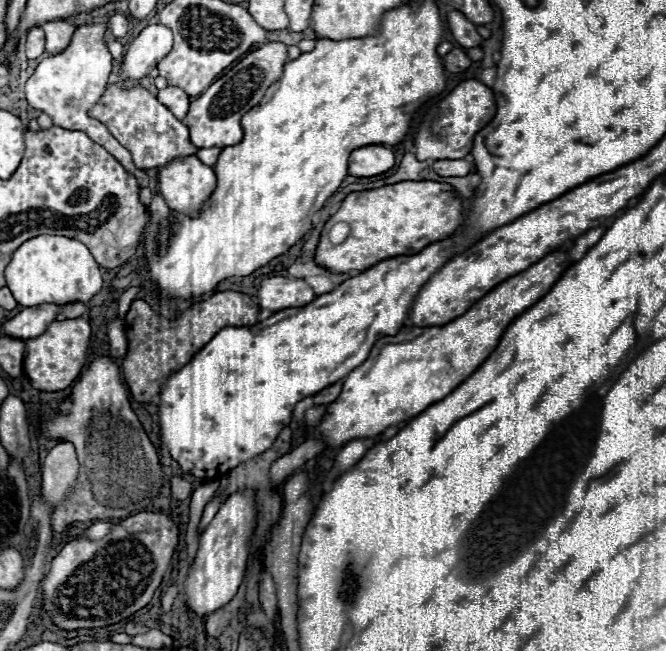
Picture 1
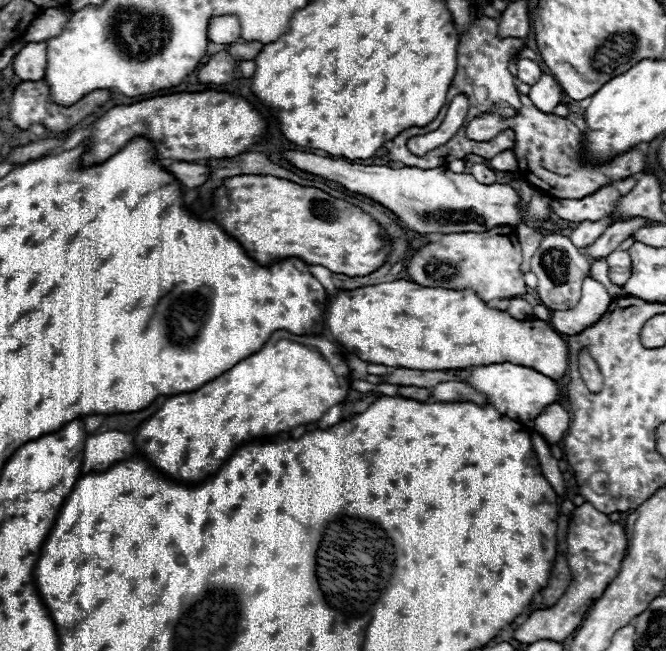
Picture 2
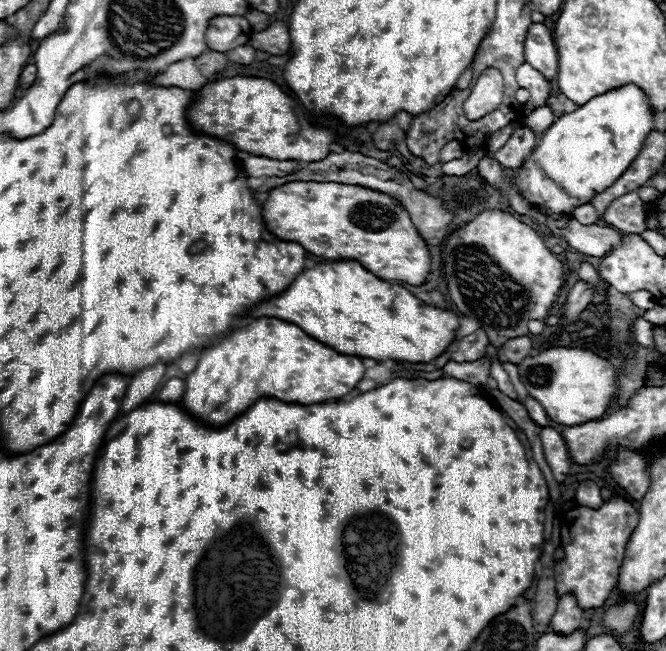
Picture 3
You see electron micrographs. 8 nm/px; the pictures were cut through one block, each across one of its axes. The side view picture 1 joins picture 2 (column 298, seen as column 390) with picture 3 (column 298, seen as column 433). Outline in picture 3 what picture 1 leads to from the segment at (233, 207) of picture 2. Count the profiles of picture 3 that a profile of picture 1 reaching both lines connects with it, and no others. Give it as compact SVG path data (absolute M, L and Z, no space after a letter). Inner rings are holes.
M288 182L268 192L262 204L266 228L286 242L298 242L314 256L356 260L382 280L422 284L430 272L430 254L408 212L390 196L338 182Z

